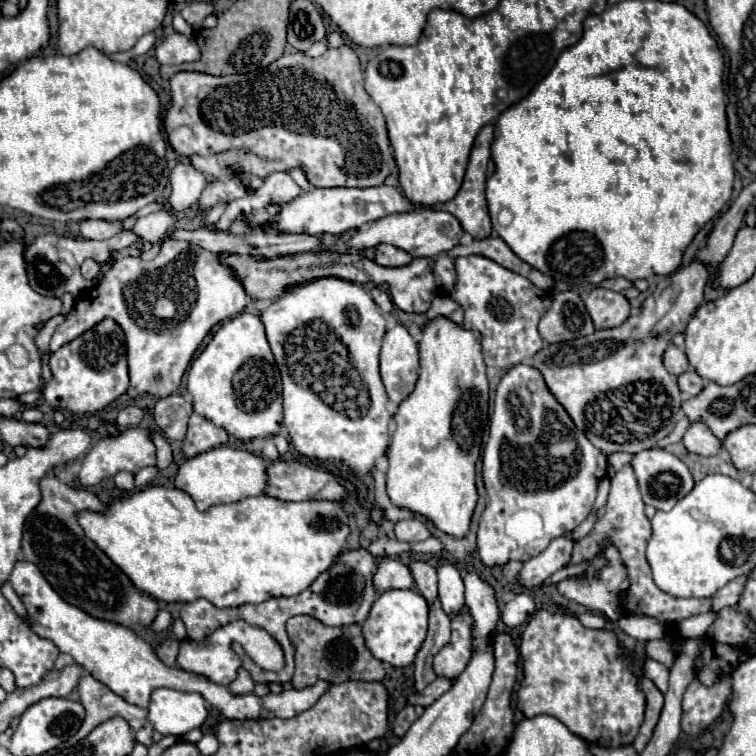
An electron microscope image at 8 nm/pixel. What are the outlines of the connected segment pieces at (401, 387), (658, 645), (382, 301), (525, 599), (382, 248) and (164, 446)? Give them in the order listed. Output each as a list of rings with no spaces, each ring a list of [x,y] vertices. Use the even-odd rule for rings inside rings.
[[[395,325],[393,329],[387,331],[387,335],[383,339],[383,347],[381,347],[381,379],[383,379],[383,385],[387,389],[389,399],[393,403],[399,405],[415,389],[417,369],[419,369],[419,347],[413,341],[413,337],[407,333],[405,327]]]
[[[655,639],[655,641],[649,641],[647,647],[645,647],[645,653],[649,659],[655,659],[667,667],[673,665],[675,661],[675,653],[671,649],[671,643],[667,639]]]
[[[373,287],[373,289],[371,289],[371,297],[373,297],[373,301],[381,307],[381,311],[389,313],[389,311],[393,309],[393,301],[391,301],[389,293],[387,293],[387,291],[383,291],[381,287]]]
[[[519,593],[515,595],[513,601],[509,601],[501,613],[503,623],[507,627],[517,627],[521,623],[525,623],[531,615],[535,613],[535,603],[531,599],[529,593]]]
[[[379,245],[375,249],[375,263],[383,265],[383,267],[403,267],[409,265],[413,261],[413,257],[393,245]]]
[[[151,431],[151,439],[153,439],[155,447],[157,447],[157,469],[163,471],[171,463],[171,447],[169,447],[167,439],[157,431]]]

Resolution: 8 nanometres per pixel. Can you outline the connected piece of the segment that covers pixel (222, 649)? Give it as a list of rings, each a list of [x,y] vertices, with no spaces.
[[[213,637],[213,641],[201,643],[185,639],[179,649],[179,667],[229,687],[241,669],[241,659],[233,653],[231,643],[231,637]]]

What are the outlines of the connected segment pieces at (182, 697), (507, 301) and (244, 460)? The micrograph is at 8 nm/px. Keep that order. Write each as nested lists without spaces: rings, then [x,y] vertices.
[[[155,689],[149,703],[149,719],[161,735],[183,737],[207,719],[207,701],[201,693]]]
[[[483,255],[457,257],[455,273],[455,287],[445,295],[463,307],[465,319],[461,327],[481,333],[483,357],[487,367],[509,369],[531,359],[543,347],[537,325],[551,305],[551,295],[547,291],[537,289],[523,275],[505,269]]]
[[[215,447],[201,455],[185,459],[175,475],[175,487],[193,497],[199,511],[205,511],[211,505],[235,503],[245,497],[263,495],[265,485],[267,485],[265,461],[245,449],[233,449],[233,447]]]

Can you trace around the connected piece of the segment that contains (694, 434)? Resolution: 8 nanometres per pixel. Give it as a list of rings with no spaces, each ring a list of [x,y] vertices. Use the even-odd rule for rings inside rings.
[[[697,421],[697,423],[691,423],[687,433],[683,435],[683,445],[687,451],[691,453],[697,453],[697,455],[703,455],[703,457],[711,457],[711,455],[717,455],[719,449],[721,449],[721,441],[711,433],[711,429]]]

